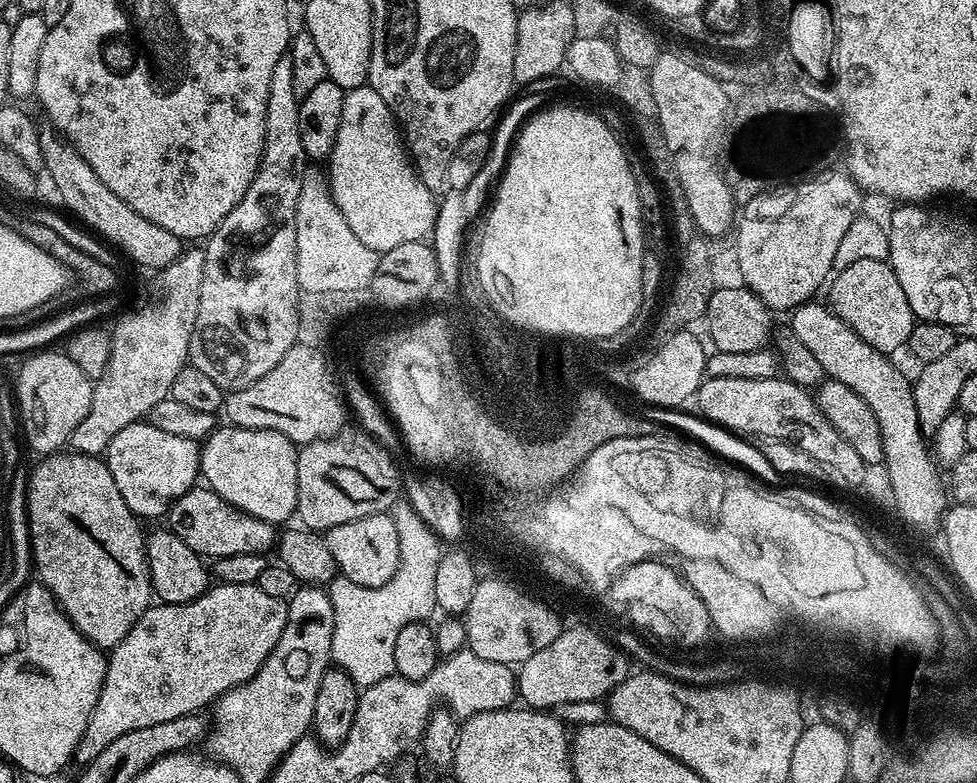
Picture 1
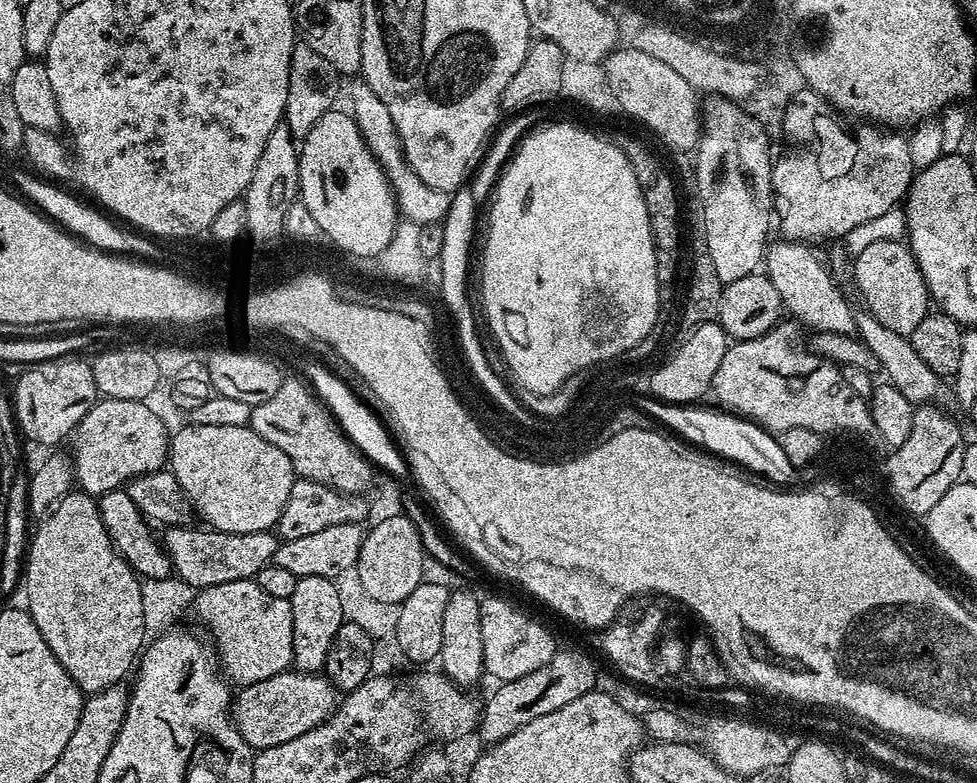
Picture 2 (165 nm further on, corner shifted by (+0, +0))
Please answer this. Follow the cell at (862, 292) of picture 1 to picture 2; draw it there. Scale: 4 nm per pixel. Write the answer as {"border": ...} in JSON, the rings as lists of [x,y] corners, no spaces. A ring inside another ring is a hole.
{"border":[[[891,240],[890,242],[873,242],[862,250],[852,261],[852,276],[856,279],[856,288],[864,299],[863,307],[875,320],[882,322],[886,330],[894,330],[894,334],[911,337],[912,332],[918,327],[918,322],[926,318],[930,311],[930,297],[928,287],[922,278],[922,270],[904,240]]]}

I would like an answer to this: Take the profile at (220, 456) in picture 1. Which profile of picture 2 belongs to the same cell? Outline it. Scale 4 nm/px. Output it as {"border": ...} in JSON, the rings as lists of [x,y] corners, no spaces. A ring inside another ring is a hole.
{"border":[[[185,423],[170,436],[170,471],[176,475],[176,481],[182,486],[192,503],[195,515],[200,516],[209,529],[234,534],[267,532],[275,529],[280,520],[282,506],[290,498],[290,486],[297,480],[292,470],[290,458],[270,446],[251,426],[198,426]]]}

